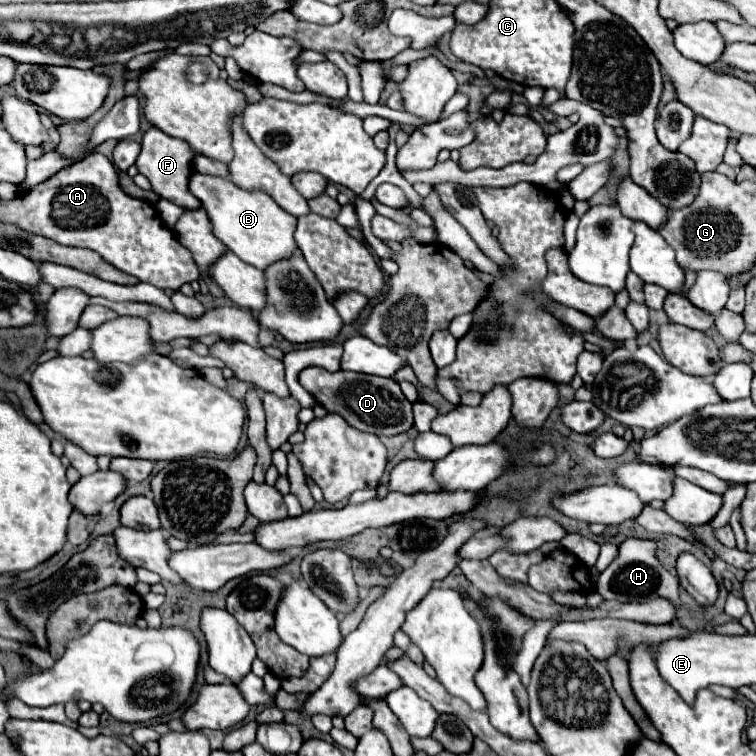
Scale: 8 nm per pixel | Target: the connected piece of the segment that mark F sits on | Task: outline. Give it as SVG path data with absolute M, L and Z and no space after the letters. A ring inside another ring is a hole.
M151 127L145 131L143 139L141 139L141 153L137 157L137 169L141 175L145 175L151 183L151 191L155 191L159 197L183 207L183 209L197 209L201 207L201 203L197 201L197 197L193 197L189 193L189 177L193 173L193 151L189 147L189 143L173 139L169 135L165 135L161 129Z

